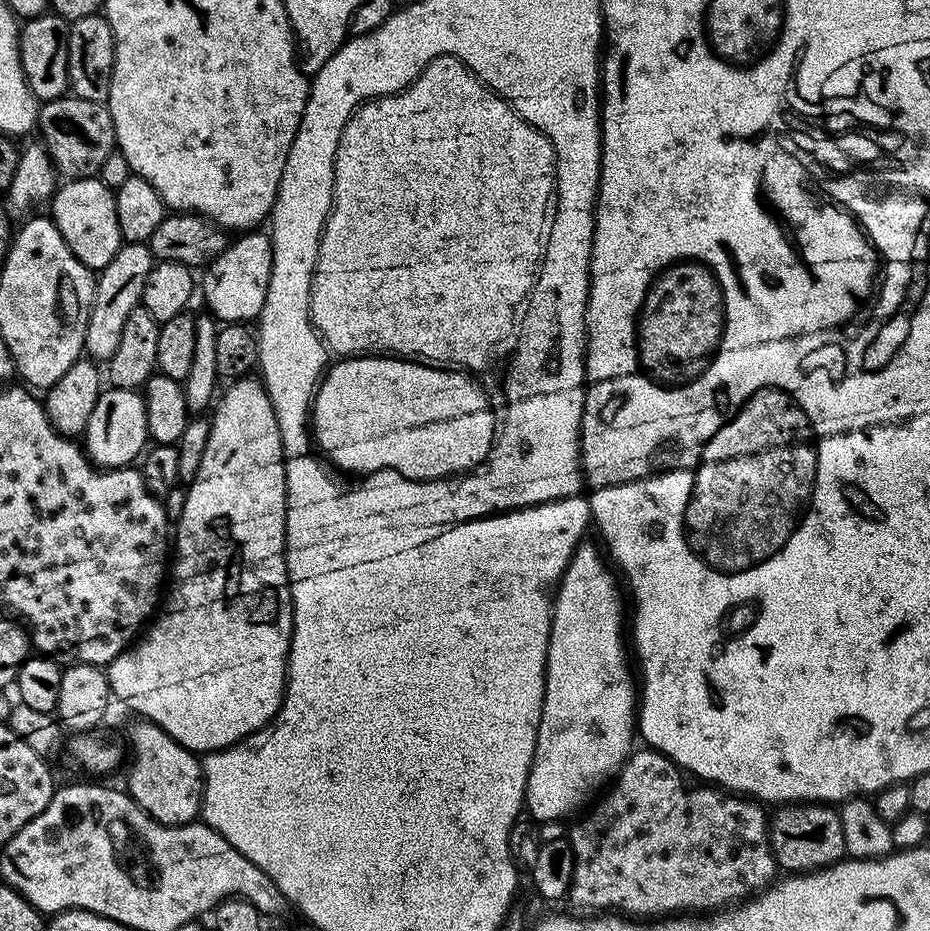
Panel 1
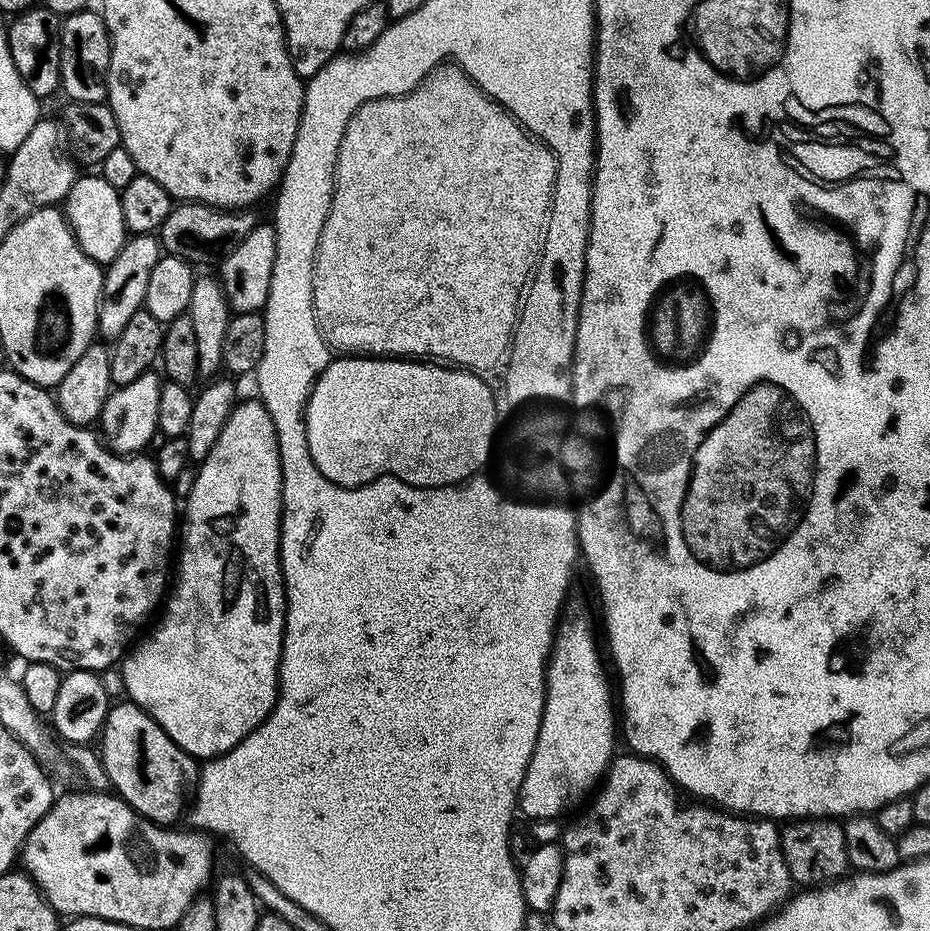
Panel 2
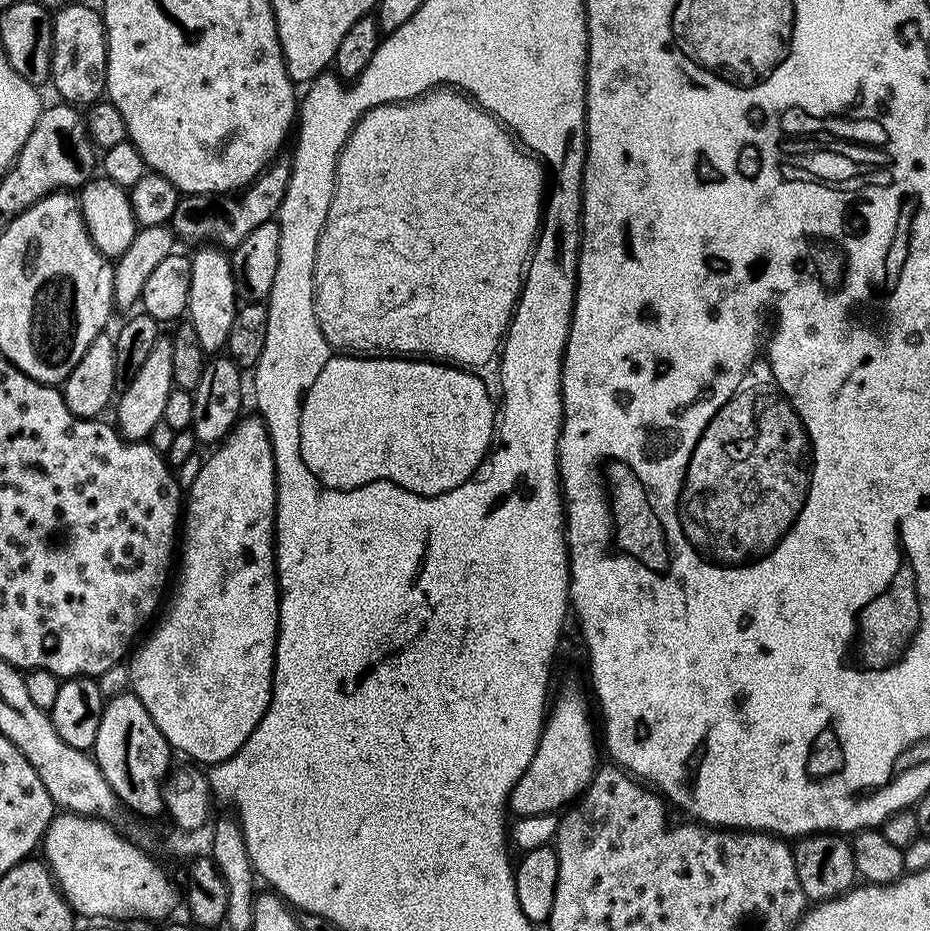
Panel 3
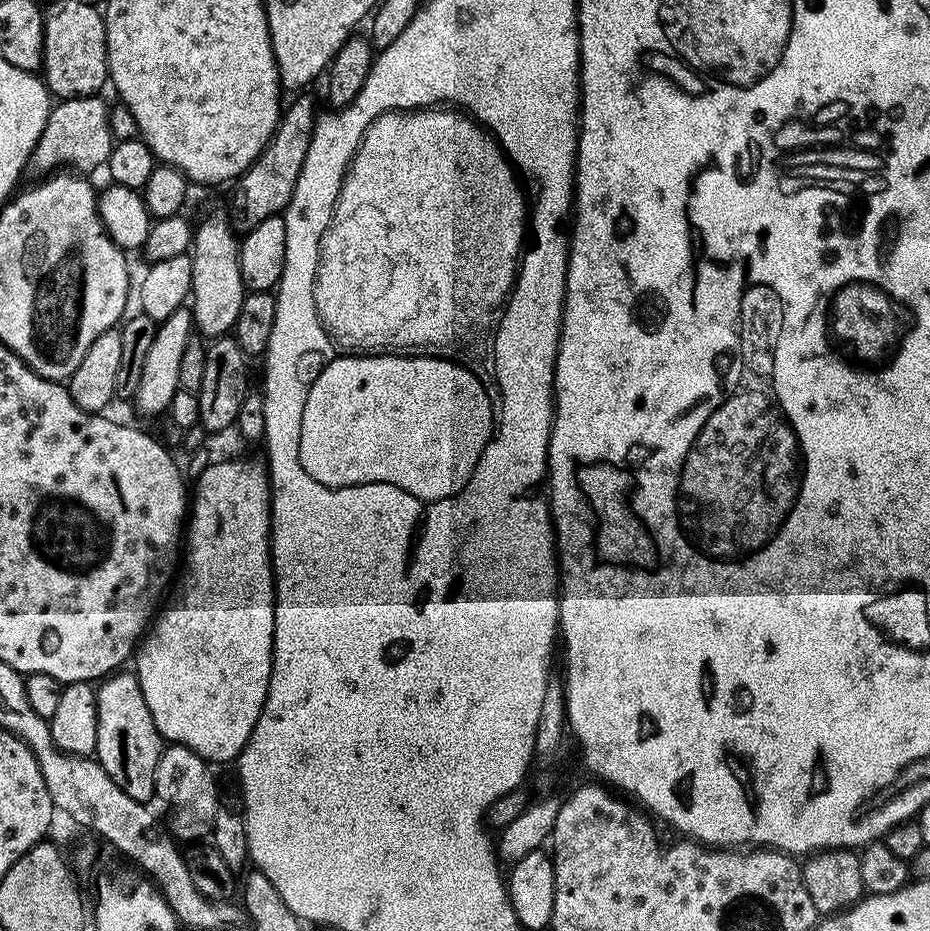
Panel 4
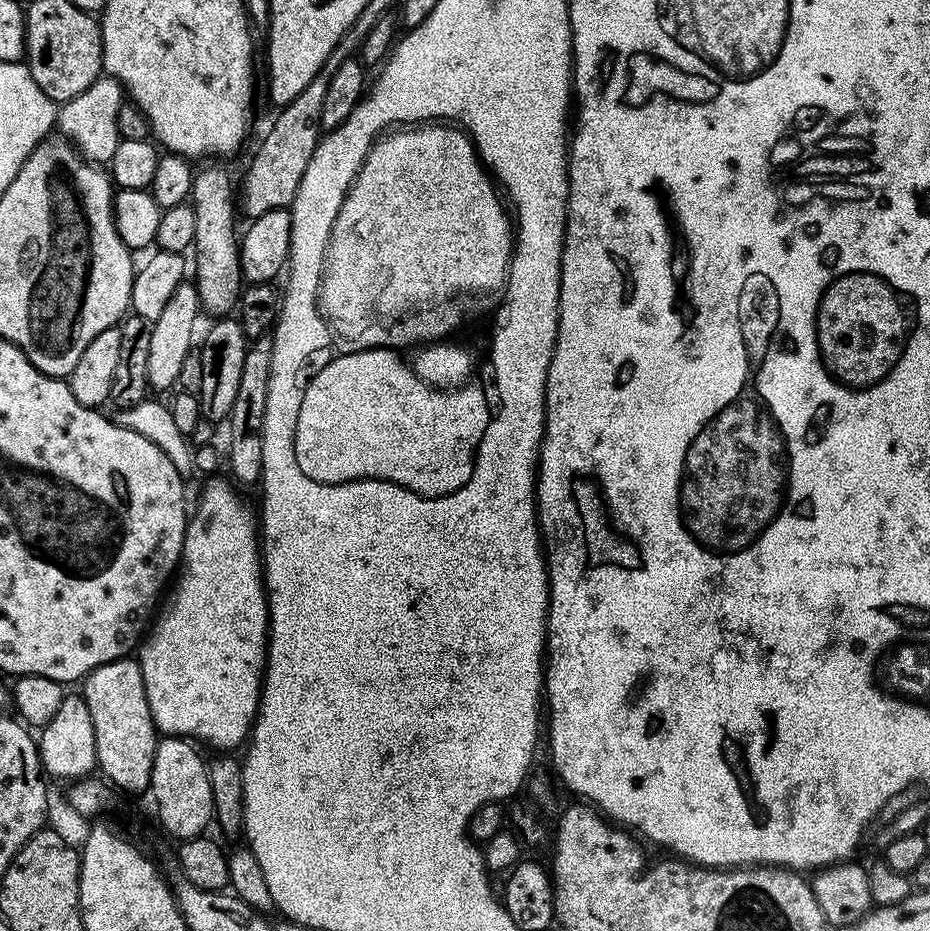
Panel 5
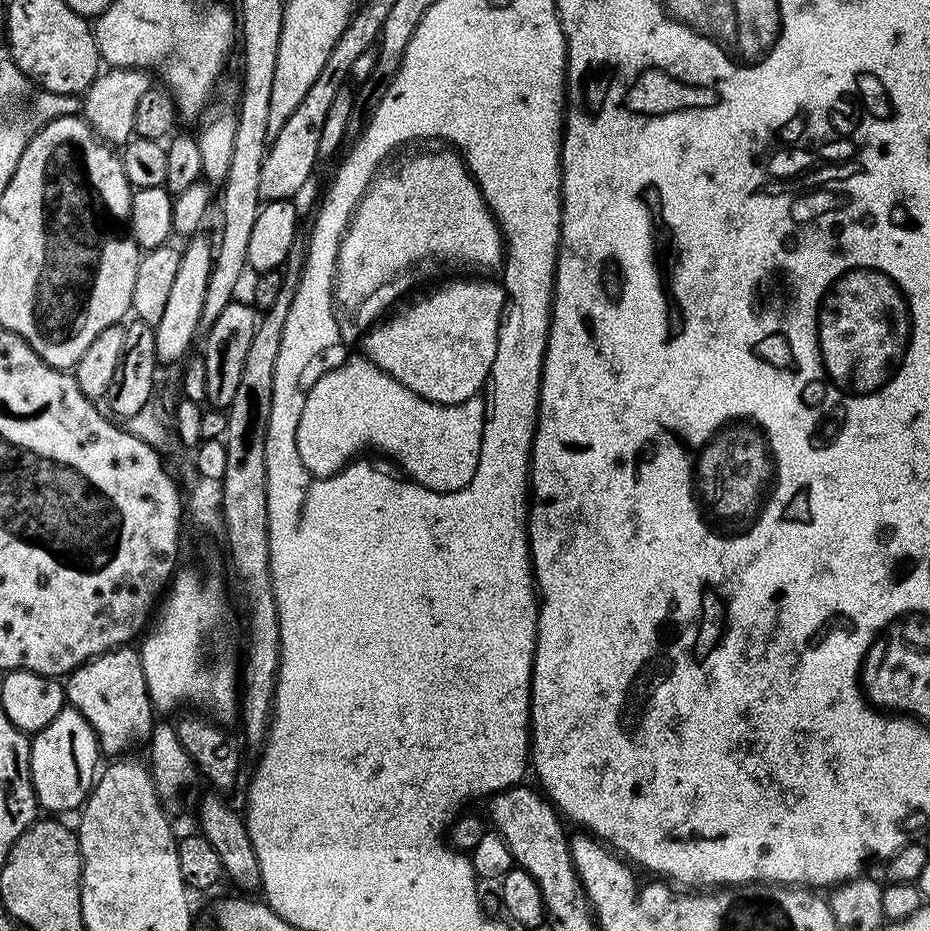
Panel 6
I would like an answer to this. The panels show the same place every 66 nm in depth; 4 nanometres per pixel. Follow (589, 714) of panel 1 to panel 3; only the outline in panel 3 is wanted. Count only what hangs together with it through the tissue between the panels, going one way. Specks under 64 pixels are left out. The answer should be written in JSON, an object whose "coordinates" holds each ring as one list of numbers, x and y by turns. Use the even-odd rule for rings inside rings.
{"coordinates":[[568,688,555,700,556,697,551,701,538,750,508,795,506,808,511,815,513,812,513,817,559,813,565,806,583,796,588,783,592,781,592,775,596,773,598,732,597,729,596,732,592,729,592,720,588,717,589,697,587,700,578,689]]}

